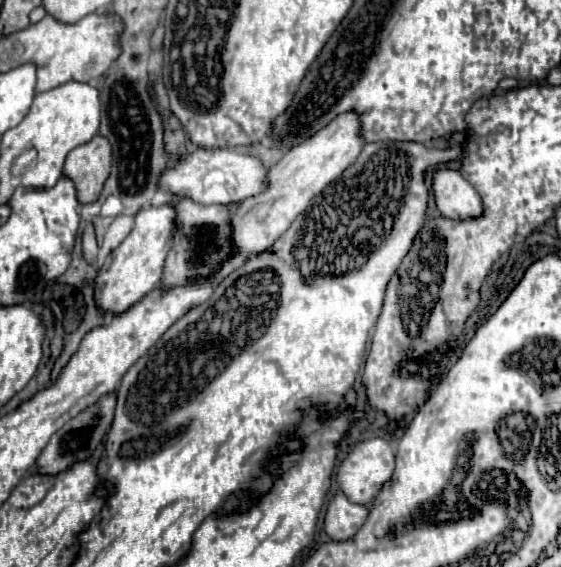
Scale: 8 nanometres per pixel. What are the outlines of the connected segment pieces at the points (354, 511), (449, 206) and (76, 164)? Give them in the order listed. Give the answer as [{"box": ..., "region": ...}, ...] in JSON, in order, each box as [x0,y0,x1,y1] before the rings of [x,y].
[{"box":[325,492,369,542],"region":[[[337,492],[325,514],[325,532],[337,542],[349,540],[357,534],[367,516],[369,510],[363,504],[355,504],[347,500],[343,492]]]},{"box":[433,168,481,220],"region":[[[437,168],[433,172],[433,196],[439,212],[447,218],[461,220],[481,214],[481,198],[473,186],[451,168]]]},{"box":[63,134,111,204],"region":[[[101,134],[69,152],[63,174],[73,178],[81,204],[95,202],[101,196],[103,184],[111,172],[111,158],[111,144]]]}]

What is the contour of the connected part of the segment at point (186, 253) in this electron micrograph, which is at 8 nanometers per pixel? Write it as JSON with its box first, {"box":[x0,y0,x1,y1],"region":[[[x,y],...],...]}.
{"box":[161,196,235,290],"region":[[[171,196],[169,202],[175,208],[175,236],[173,248],[167,254],[163,276],[161,276],[161,290],[173,290],[177,286],[189,286],[203,278],[211,278],[225,260],[235,254],[233,244],[233,224],[231,224],[231,208],[223,204],[203,206],[193,202],[187,196]]]}

